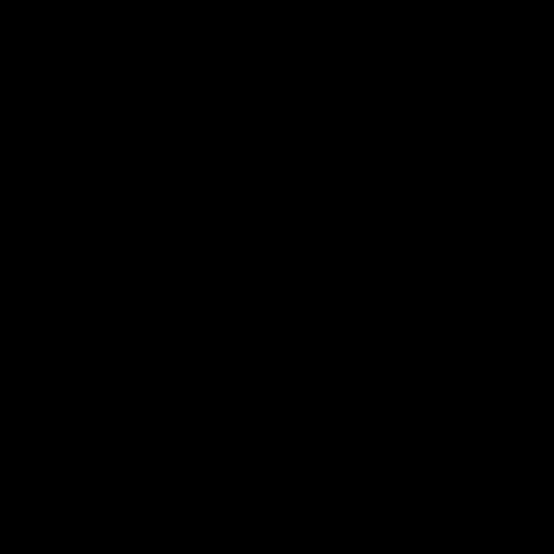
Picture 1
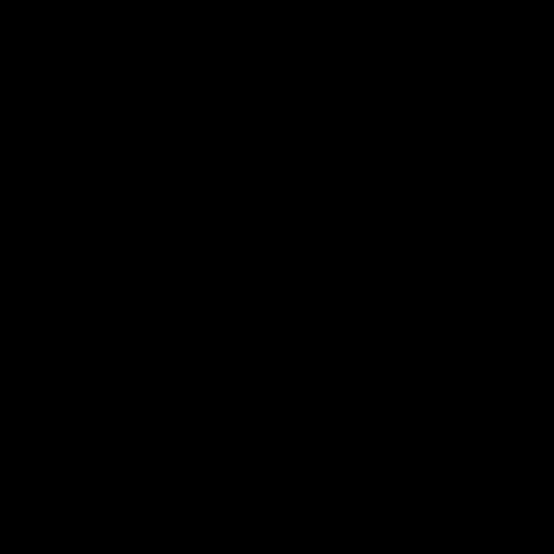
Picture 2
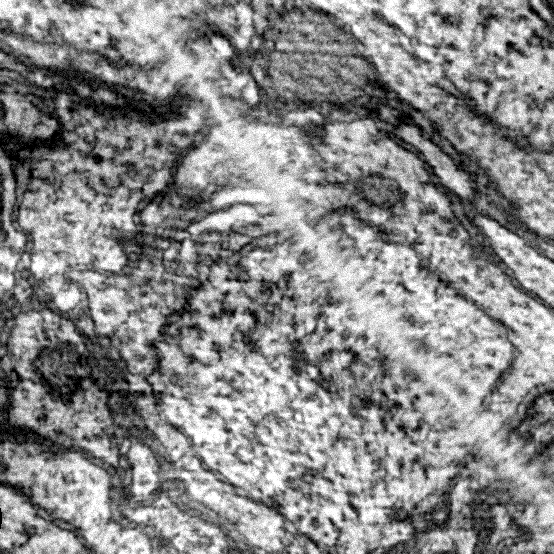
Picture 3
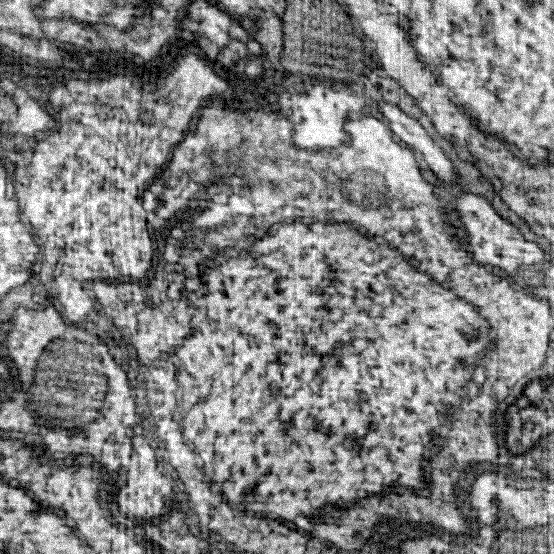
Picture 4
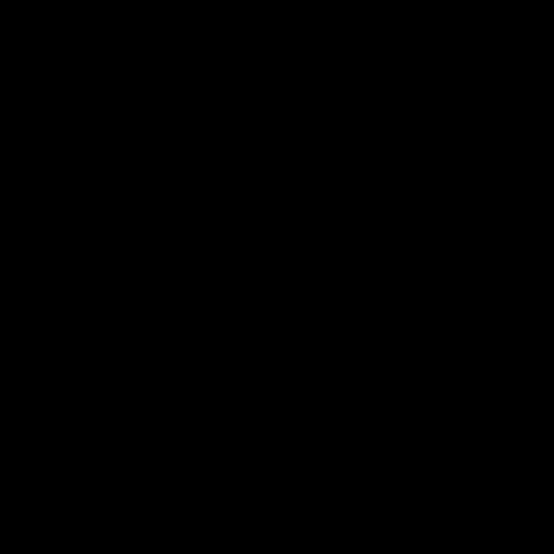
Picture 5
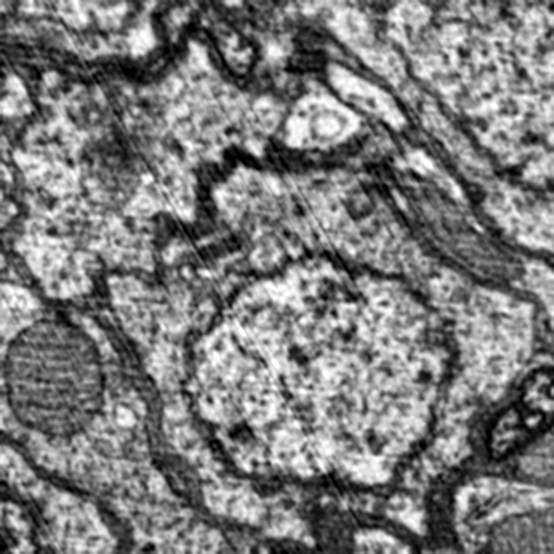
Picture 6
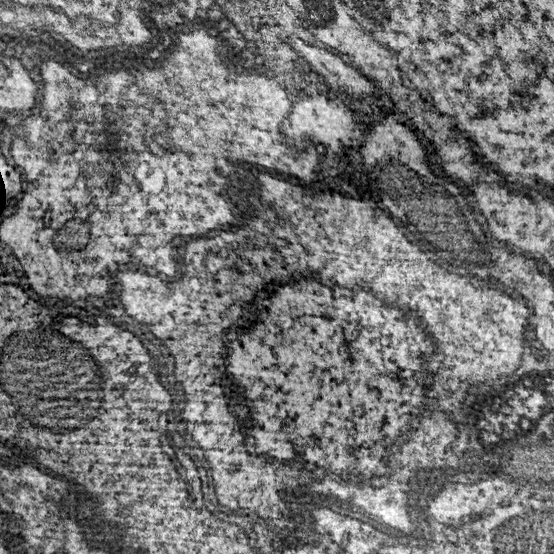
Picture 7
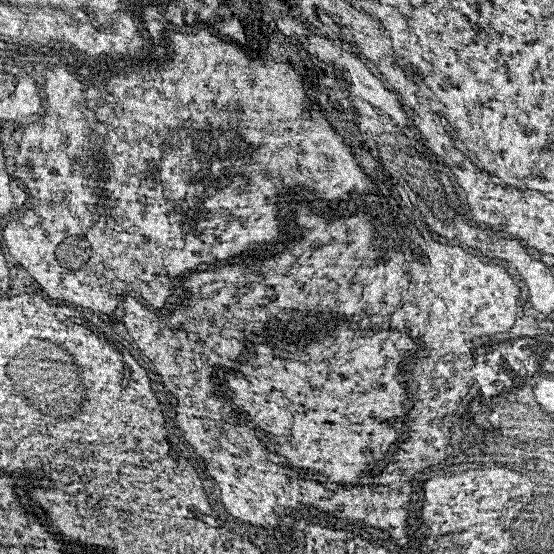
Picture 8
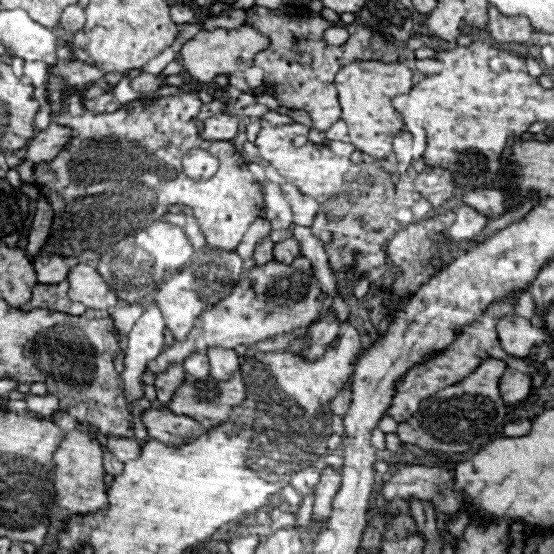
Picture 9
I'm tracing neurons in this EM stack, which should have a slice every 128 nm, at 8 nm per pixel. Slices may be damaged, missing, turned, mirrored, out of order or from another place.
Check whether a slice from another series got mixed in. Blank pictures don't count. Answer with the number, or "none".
9

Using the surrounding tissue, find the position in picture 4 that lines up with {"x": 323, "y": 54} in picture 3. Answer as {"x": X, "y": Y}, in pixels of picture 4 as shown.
{"x": 342, "y": 40}

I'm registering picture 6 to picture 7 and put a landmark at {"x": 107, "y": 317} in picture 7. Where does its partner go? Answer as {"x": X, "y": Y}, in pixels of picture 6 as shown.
{"x": 103, "y": 315}

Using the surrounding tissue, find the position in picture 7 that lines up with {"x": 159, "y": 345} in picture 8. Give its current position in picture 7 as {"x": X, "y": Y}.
{"x": 178, "y": 322}

